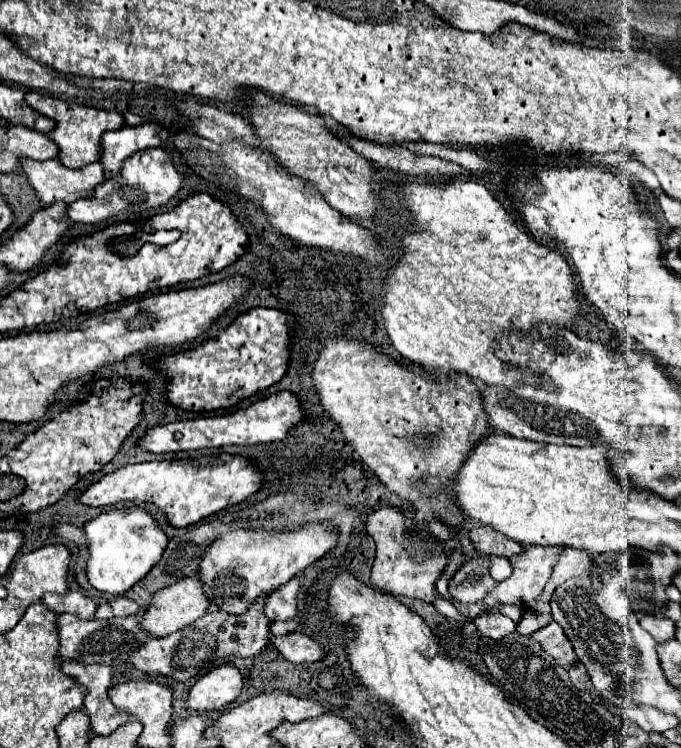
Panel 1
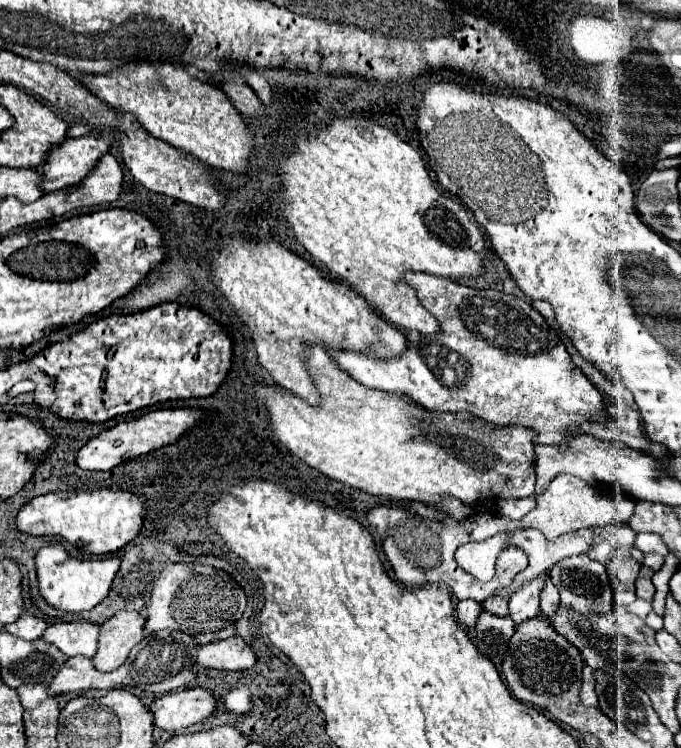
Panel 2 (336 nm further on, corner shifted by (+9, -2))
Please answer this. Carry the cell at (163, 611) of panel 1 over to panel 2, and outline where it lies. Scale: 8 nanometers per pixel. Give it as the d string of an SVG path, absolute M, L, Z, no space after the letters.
M118 611L106 623L100 625L100 643L98 651L92 657L98 671L118 669L132 647L144 639L146 619L140 611Z

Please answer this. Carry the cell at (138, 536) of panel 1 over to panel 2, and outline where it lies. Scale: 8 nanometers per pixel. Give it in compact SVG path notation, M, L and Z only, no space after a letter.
M60 543L44 545L36 555L36 571L42 597L56 609L70 613L80 613L96 607L108 595L118 569L120 569L120 557L80 561L72 557Z

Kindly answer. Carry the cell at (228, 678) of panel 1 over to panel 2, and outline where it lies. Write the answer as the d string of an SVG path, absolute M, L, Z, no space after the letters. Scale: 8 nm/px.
M194 687L164 695L156 699L150 709L156 727L164 731L180 731L210 717L216 711L216 697L210 689Z

